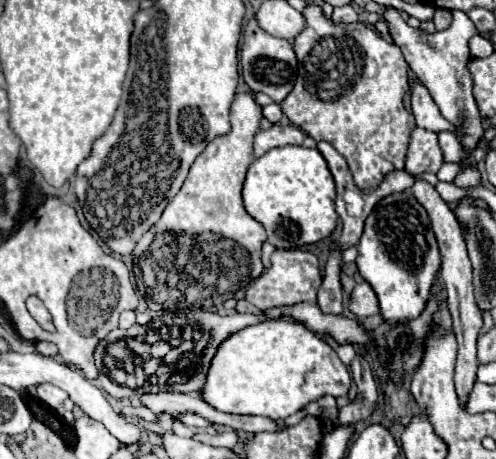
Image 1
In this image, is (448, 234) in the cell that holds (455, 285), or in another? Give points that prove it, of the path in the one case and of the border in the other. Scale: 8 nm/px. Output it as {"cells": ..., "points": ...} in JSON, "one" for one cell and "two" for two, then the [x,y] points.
{"cells":"one","points":[[455,260]]}

